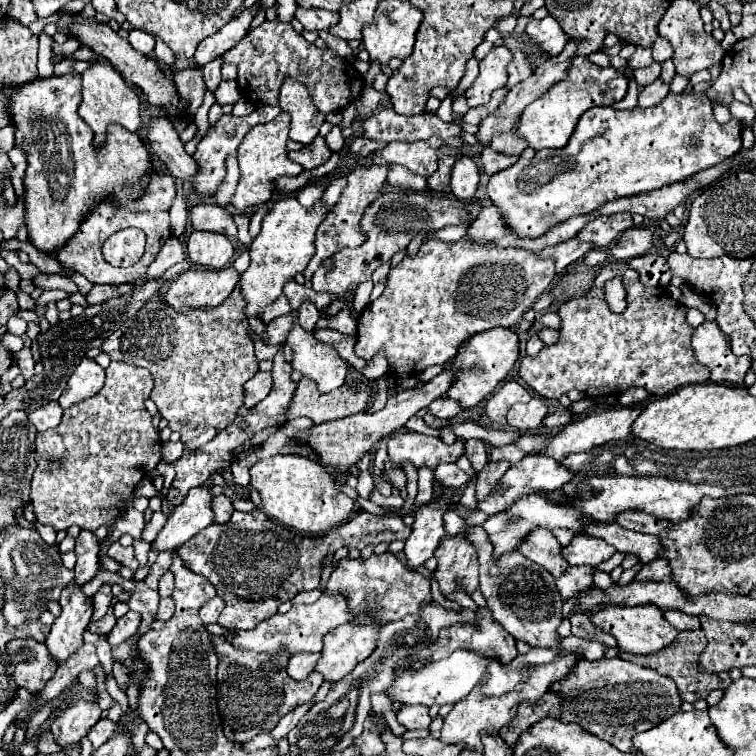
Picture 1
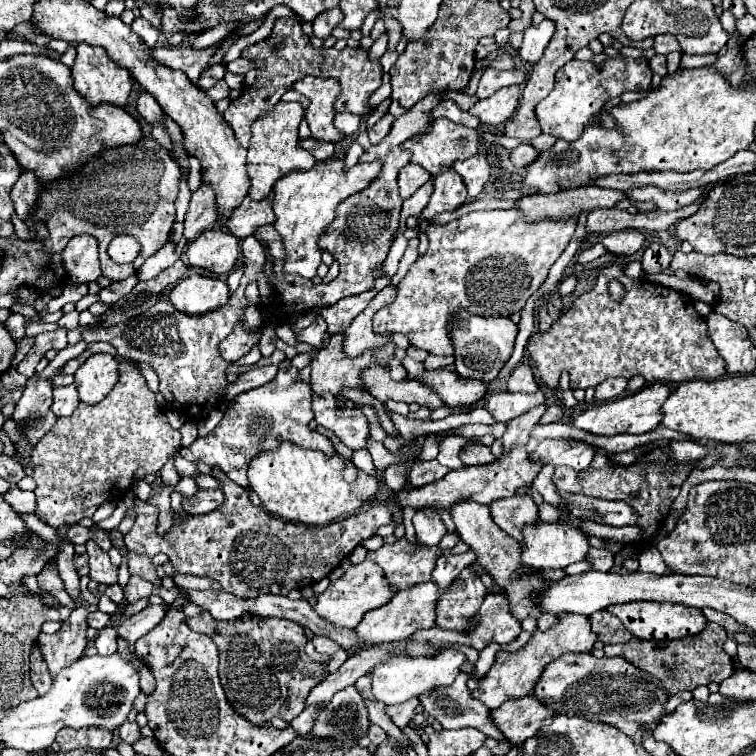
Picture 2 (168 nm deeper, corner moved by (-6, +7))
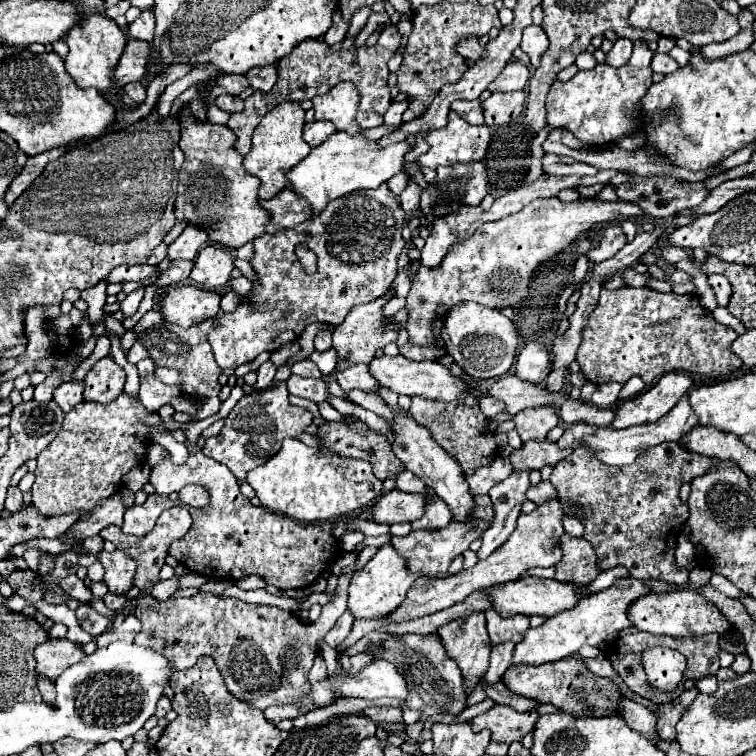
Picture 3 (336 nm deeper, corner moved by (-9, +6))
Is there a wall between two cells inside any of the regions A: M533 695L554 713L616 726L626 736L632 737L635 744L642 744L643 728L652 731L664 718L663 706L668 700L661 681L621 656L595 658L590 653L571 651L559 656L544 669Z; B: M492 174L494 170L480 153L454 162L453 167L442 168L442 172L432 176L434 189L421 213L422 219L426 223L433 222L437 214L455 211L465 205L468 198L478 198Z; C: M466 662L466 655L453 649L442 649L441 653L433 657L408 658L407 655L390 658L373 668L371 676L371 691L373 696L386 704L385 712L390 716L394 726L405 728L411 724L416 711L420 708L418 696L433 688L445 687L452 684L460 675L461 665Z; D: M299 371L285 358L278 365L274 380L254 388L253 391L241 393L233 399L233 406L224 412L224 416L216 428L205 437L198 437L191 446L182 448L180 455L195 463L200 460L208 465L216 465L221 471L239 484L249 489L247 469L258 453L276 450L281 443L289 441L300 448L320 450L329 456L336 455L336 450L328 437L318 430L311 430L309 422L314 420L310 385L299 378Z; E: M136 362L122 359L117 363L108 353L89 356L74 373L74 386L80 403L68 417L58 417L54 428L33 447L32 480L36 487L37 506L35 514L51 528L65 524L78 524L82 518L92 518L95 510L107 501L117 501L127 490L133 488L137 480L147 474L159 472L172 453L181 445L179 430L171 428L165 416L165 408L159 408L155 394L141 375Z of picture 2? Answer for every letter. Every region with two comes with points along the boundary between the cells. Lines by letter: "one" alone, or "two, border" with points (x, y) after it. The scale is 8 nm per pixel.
A: one
B: two, border (452, 167), (462, 180), (468, 197)
C: two, border (417, 697), (409, 698), (400, 703), (386, 705)
D: one
E: two, border (119, 363), (118, 378), (114, 386), (104, 397), (97, 403), (80, 403)

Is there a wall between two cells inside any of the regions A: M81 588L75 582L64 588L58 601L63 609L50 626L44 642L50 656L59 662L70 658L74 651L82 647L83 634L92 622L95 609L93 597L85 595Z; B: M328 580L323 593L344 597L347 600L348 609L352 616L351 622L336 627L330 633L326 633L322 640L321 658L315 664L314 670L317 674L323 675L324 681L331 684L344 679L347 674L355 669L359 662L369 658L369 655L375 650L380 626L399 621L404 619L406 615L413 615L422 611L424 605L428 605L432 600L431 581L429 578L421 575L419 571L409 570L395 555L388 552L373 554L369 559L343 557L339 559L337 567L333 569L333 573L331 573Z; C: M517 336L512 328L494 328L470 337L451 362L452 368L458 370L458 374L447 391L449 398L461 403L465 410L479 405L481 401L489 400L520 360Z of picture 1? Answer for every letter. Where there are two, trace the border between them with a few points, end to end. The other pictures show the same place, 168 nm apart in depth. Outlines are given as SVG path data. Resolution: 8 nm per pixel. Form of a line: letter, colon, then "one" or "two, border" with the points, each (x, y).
A: one
B: two, border (350, 622), (358, 626), (368, 623), (376, 623), (379, 626)
C: one

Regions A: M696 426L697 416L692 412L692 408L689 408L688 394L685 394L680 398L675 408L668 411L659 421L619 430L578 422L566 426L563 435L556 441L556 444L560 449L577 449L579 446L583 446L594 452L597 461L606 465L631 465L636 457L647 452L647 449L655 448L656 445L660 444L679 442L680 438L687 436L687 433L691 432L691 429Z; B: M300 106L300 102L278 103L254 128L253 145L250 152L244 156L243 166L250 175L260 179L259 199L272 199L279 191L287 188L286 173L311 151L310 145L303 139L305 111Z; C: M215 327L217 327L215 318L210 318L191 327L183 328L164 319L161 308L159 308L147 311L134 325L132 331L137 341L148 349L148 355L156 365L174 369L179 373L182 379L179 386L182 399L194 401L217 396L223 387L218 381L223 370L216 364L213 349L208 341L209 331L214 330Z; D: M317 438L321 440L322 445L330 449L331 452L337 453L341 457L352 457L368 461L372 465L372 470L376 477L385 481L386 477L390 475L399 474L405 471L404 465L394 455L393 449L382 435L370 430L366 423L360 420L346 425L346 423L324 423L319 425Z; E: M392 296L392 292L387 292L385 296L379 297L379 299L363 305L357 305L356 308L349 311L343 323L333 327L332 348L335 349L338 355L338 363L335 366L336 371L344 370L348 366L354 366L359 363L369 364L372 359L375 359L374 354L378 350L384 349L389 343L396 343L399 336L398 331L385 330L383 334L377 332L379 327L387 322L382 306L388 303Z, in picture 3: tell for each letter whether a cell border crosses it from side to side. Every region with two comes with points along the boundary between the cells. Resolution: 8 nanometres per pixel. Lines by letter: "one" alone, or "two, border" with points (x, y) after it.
A: one
B: one
C: one
D: one
E: one

